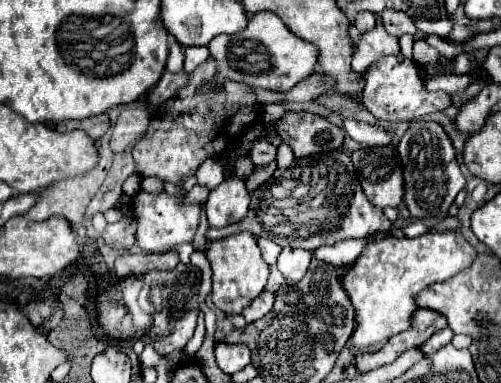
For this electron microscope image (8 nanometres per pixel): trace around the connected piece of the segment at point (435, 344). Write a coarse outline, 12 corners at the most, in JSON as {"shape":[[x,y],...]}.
{"shape":[[442,328],[420,346],[424,354],[434,354],[452,340],[454,332]]}

